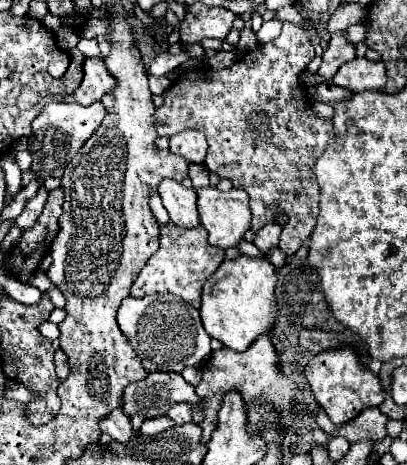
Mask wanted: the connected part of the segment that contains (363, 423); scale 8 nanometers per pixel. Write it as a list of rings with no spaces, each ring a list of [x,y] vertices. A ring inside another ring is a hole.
[[[319,407],[317,411],[317,425],[337,437],[345,437],[349,439],[351,443],[355,441],[361,441],[361,439],[371,439],[371,441],[377,441],[377,439],[383,439],[387,435],[387,429],[385,429],[385,423],[387,423],[387,417],[377,409],[377,407],[367,407],[363,409],[355,419],[351,419],[351,423],[343,423],[343,425],[335,425],[327,419],[325,411]]]

